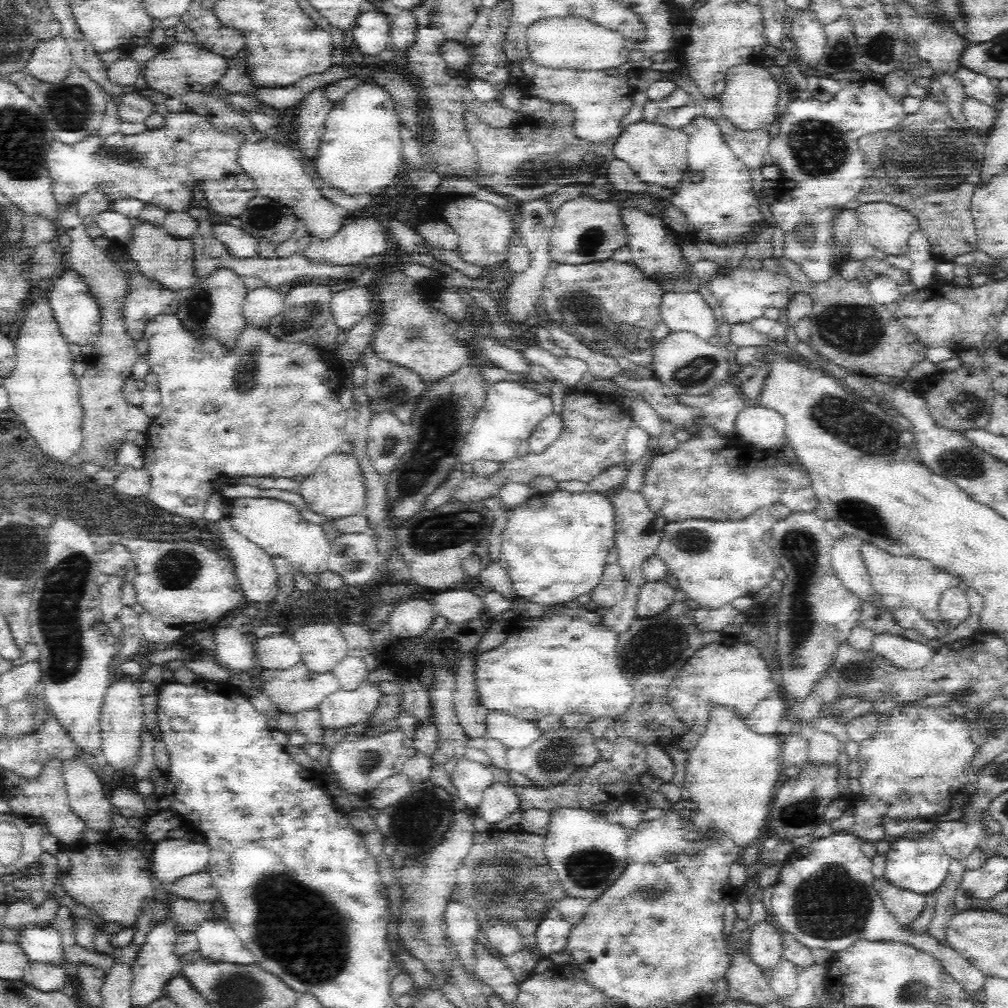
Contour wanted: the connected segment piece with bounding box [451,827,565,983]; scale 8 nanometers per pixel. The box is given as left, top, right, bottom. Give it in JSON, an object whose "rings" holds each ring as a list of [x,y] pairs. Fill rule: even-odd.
{"rings":[[[494,827],[485,832],[475,832],[472,846],[457,871],[452,899],[467,905],[476,913],[479,928],[484,933],[487,927],[502,920],[510,920],[520,926],[524,937],[524,950],[515,956],[499,956],[512,971],[517,983],[524,982],[534,971],[541,957],[536,950],[536,925],[550,908],[556,906],[564,888],[549,871],[544,856],[544,837],[522,829],[502,831]],[[488,920],[488,922],[484,922]]]}

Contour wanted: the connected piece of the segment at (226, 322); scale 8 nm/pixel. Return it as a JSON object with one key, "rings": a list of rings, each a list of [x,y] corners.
{"rings":[[[218,269],[207,279],[201,279],[194,288],[177,292],[180,304],[175,315],[196,341],[208,339],[222,345],[223,350],[231,351],[247,326],[243,317],[243,304],[249,291],[234,272]]]}

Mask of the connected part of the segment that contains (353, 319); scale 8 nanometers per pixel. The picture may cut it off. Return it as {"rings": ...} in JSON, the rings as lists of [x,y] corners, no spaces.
{"rings":[[[362,287],[340,290],[330,296],[328,314],[338,327],[338,332],[347,333],[353,326],[362,322],[370,314],[371,294]]]}

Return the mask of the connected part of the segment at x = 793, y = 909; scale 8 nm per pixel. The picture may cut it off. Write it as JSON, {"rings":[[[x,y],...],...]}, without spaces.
{"rings":[[[834,832],[825,838],[814,839],[807,845],[794,848],[785,862],[782,863],[780,875],[771,899],[770,916],[781,932],[792,934],[800,945],[810,949],[821,948],[833,953],[840,953],[860,940],[875,942],[896,942],[916,948],[936,957],[952,978],[959,980],[967,990],[982,991],[984,984],[983,972],[972,964],[965,956],[940,941],[928,931],[916,932],[911,924],[902,924],[894,914],[888,911],[880,894],[873,888],[874,878],[871,874],[872,859],[862,851],[863,840],[854,832]]]}

